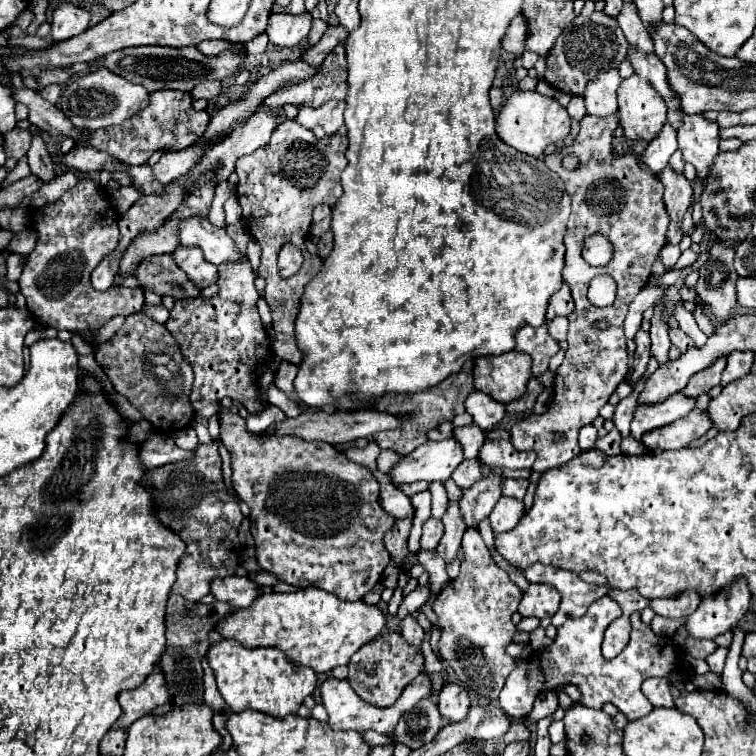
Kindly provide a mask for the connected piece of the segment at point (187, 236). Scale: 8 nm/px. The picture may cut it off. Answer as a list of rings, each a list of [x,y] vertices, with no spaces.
[[[190,216],[178,220],[178,244],[180,246],[198,246],[206,260],[212,264],[240,260],[240,254],[234,248],[234,242],[224,228],[210,224],[206,216]]]

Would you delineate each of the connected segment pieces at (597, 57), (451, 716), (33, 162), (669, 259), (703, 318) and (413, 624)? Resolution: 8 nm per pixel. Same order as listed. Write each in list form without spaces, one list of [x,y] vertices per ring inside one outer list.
[[[594,12],[592,16],[580,14],[564,28],[554,48],[550,50],[546,58],[544,80],[570,96],[584,96],[586,84],[598,74],[602,74],[602,70],[618,68],[626,58],[626,52],[628,52],[628,42],[616,18],[610,18],[604,12]]]
[[[446,682],[440,692],[440,714],[446,716],[450,722],[460,722],[466,718],[470,708],[470,698],[466,688],[456,682]]]
[[[30,126],[30,134],[32,134],[32,146],[28,150],[28,164],[34,176],[38,176],[42,182],[48,182],[56,176],[54,172],[54,162],[44,146],[44,140],[40,136],[40,130],[36,126]]]
[[[666,244],[660,252],[660,260],[666,268],[672,268],[676,264],[676,260],[680,258],[680,248],[678,246],[672,246],[672,244]]]
[[[696,308],[696,310],[694,310],[694,318],[696,318],[696,322],[698,322],[700,330],[704,330],[708,336],[710,336],[710,334],[714,334],[716,326],[714,326],[712,318],[710,318],[710,316],[706,316],[706,314],[704,314],[700,308]]]
[[[406,616],[402,622],[400,622],[400,628],[402,628],[402,636],[406,638],[406,642],[414,644],[414,646],[420,646],[422,640],[424,640],[424,630],[420,628],[420,624],[412,618],[412,616]]]

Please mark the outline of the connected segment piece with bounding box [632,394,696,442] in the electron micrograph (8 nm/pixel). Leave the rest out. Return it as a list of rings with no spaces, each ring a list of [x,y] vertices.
[[[674,394],[670,398],[666,398],[660,404],[654,406],[638,406],[634,412],[634,420],[632,420],[632,436],[642,442],[642,436],[654,428],[672,424],[674,420],[686,416],[692,412],[694,408],[692,398],[686,398],[682,394]]]

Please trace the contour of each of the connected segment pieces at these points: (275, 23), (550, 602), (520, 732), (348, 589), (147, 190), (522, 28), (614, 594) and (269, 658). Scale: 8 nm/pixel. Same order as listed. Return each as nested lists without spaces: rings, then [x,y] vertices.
[[[270,14],[266,34],[276,46],[298,46],[308,38],[312,14]]]
[[[530,584],[528,590],[524,592],[518,612],[522,616],[536,616],[536,618],[546,618],[554,616],[560,606],[560,594],[552,586],[538,586]]]
[[[514,720],[510,724],[510,730],[504,734],[504,742],[510,744],[510,742],[516,742],[516,740],[528,740],[530,738],[530,730],[524,726],[524,722],[520,720]]]
[[[220,406],[220,412],[218,412],[218,418],[220,418],[220,440],[222,444],[228,448],[230,452],[230,460],[232,460],[232,484],[234,484],[234,490],[238,492],[238,496],[250,506],[250,532],[256,540],[256,556],[258,556],[258,564],[266,570],[266,572],[274,572],[280,576],[280,580],[288,582],[288,584],[294,584],[294,586],[318,586],[318,588],[324,588],[328,590],[330,594],[342,598],[342,600],[362,600],[366,592],[370,592],[382,578],[382,572],[384,568],[390,564],[390,554],[386,552],[384,544],[382,544],[382,538],[384,538],[384,532],[390,530],[394,526],[394,518],[380,506],[380,484],[378,480],[374,478],[372,470],[368,470],[366,466],[360,466],[352,460],[348,460],[342,452],[338,452],[332,444],[326,444],[326,442],[306,442],[298,436],[274,436],[274,434],[252,434],[246,430],[246,420],[240,416],[240,414],[232,414],[228,408]]]
[[[148,164],[132,166],[132,168],[126,170],[126,172],[134,178],[134,184],[136,184],[138,188],[142,188],[144,194],[158,194],[158,192],[164,190],[160,184],[154,182],[154,178],[152,178],[152,168],[150,168]]]
[[[518,14],[510,22],[510,28],[508,28],[506,36],[502,38],[502,48],[514,56],[520,56],[526,50],[524,44],[526,44],[526,18],[522,18],[522,14]]]
[[[612,588],[612,590],[608,592],[608,596],[620,604],[620,608],[622,608],[622,612],[624,612],[626,616],[630,616],[630,614],[634,614],[634,612],[642,612],[642,610],[650,604],[650,602],[644,600],[636,590],[622,592],[622,590],[614,590],[614,588]]]
[[[220,640],[208,650],[208,664],[216,676],[218,690],[232,712],[242,712],[246,708],[270,714],[274,718],[284,718],[296,714],[304,698],[316,688],[316,674],[310,668],[294,668],[282,650],[274,648],[244,648],[234,640]]]

